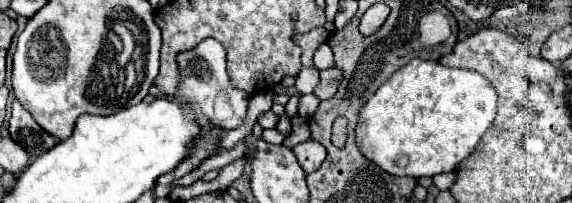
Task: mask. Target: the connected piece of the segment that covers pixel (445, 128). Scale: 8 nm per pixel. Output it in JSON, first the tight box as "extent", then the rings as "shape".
{"extent":[356,60,498,178],"shape":[[[412,60],[396,70],[396,74],[392,74],[392,78],[388,78],[364,104],[356,126],[356,144],[366,158],[370,158],[388,174],[422,178],[454,172],[454,168],[472,154],[488,126],[494,122],[496,102],[498,98],[494,86],[482,74],[476,74],[476,70],[446,68],[432,60]]]}

